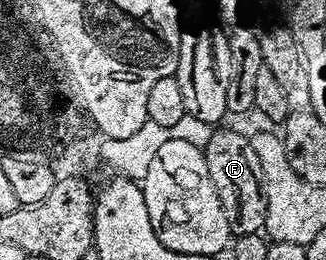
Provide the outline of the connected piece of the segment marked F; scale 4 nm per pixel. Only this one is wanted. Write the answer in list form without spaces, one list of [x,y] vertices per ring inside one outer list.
[[[220,130],[212,131],[211,140],[204,148],[208,177],[212,177],[216,197],[220,197],[220,209],[224,209],[224,217],[228,217],[231,236],[257,235],[266,226],[266,198],[262,188],[260,157],[256,157],[256,149],[252,149],[249,134]]]

